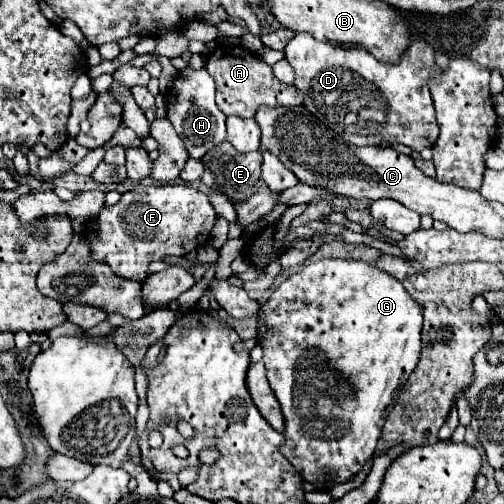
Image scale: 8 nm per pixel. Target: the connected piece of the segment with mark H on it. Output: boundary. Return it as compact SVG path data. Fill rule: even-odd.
M205 68L181 70L169 92L169 104L171 106L167 106L167 118L173 124L177 136L183 140L191 158L199 160L205 152L225 140L225 114L215 104L215 80Z

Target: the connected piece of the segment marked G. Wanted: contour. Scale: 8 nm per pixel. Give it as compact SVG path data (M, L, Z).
M321 258L321 260L305 264L297 274L289 276L285 282L281 282L279 288L273 290L271 298L261 308L263 308L263 316L259 320L257 340L263 348L267 380L271 384L271 388L283 408L283 416L285 416L285 444L281 446L281 452L307 482L311 482L319 490L327 492L331 488L331 484L347 482L355 474L359 474L359 470L363 468L367 458L375 452L381 428L383 428L387 412L393 404L395 390L411 376L411 372L415 370L415 366L419 362L423 308L419 308L419 304L409 296L409 292L403 288L403 284L399 280L395 280L387 272L375 268L373 262L363 262L363 260L355 260L355 258Z

